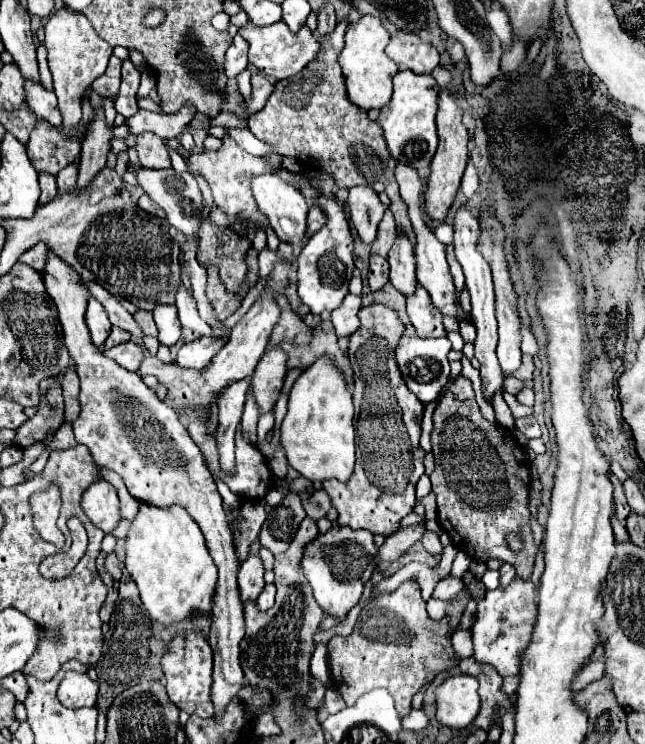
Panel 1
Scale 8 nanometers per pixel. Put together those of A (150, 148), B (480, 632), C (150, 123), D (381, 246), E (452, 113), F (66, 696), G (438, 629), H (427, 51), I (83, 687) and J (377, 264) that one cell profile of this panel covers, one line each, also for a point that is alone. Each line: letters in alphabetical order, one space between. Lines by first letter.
A
B
C
D
E
F I
G
H
J

